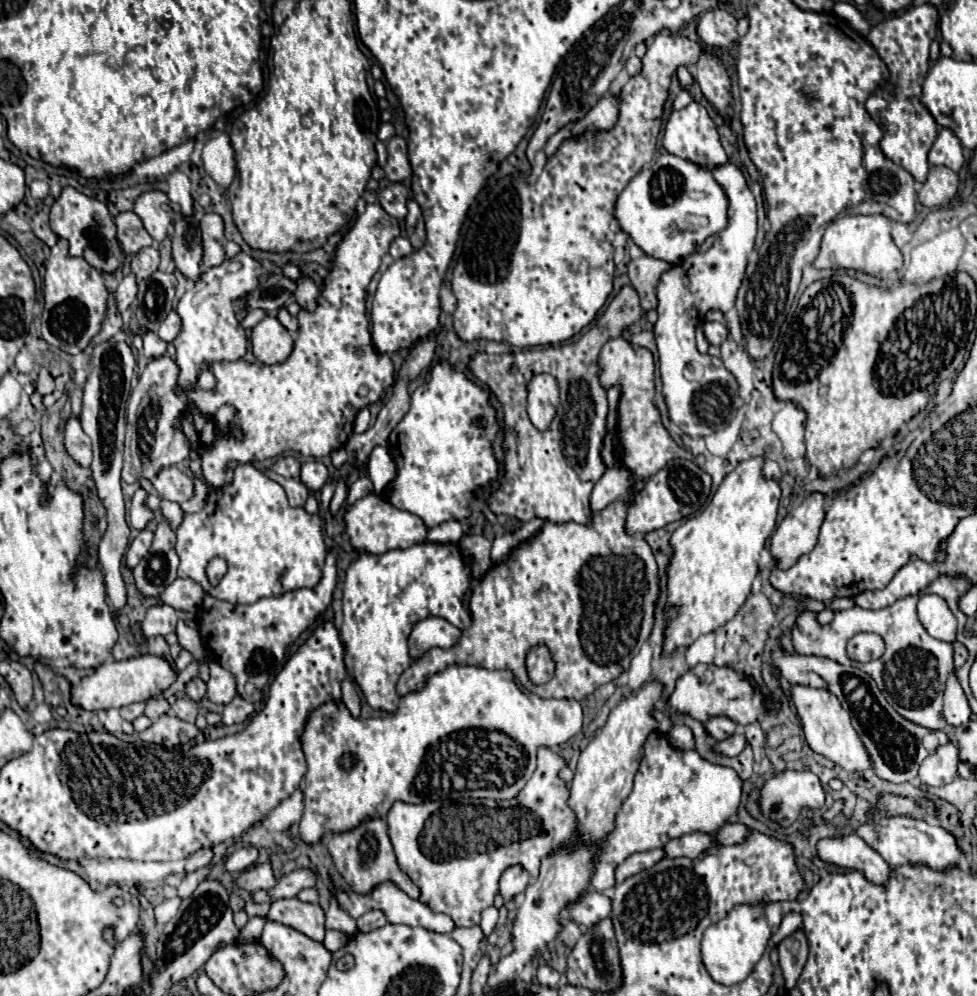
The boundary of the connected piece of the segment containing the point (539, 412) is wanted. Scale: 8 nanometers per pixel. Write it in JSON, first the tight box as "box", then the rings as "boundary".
{"box":[528,374,558,430],"boundary":[[[538,374],[528,382],[528,412],[538,430],[546,430],[556,414],[558,384],[548,374]]]}

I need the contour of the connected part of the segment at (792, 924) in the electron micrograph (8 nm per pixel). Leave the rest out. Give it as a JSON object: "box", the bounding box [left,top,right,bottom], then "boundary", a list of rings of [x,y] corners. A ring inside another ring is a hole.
{"box":[770,912,802,948],"boundary":[[[788,912],[788,914],[782,918],[782,924],[780,924],[778,932],[772,936],[770,948],[774,948],[776,944],[780,944],[786,936],[790,936],[792,932],[796,932],[798,928],[802,928],[802,916],[796,914],[796,912]]]}

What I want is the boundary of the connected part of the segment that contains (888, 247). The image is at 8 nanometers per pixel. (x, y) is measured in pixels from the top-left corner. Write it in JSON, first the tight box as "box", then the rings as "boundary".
{"box":[814,216,902,278],"boundary":[[[844,216],[828,224],[822,238],[820,254],[814,260],[816,268],[844,268],[858,270],[876,278],[886,278],[888,272],[902,268],[902,252],[890,236],[890,220],[886,216]]]}

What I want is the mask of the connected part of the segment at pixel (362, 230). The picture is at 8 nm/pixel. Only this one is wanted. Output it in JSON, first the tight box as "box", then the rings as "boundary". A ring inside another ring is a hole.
{"box":[188,204,400,486],"boundary":[[[368,204],[366,212],[356,218],[356,224],[344,236],[340,246],[336,248],[336,264],[330,276],[324,280],[324,290],[318,296],[318,308],[314,312],[300,310],[298,322],[300,332],[294,342],[294,350],[284,364],[274,366],[258,366],[246,360],[236,362],[218,362],[212,366],[212,372],[218,380],[216,392],[206,390],[192,390],[188,400],[194,404],[196,410],[202,414],[216,414],[222,404],[236,406],[238,414],[230,422],[230,426],[240,426],[246,432],[244,440],[232,438],[226,434],[220,438],[206,454],[202,454],[202,472],[212,486],[224,484],[226,466],[236,460],[240,464],[248,462],[262,462],[264,458],[278,458],[282,452],[298,452],[302,456],[322,458],[330,452],[342,448],[352,434],[352,424],[360,408],[376,402],[380,394],[394,384],[394,366],[388,354],[380,354],[374,348],[370,336],[370,322],[364,314],[364,294],[370,278],[380,266],[382,256],[388,252],[390,242],[400,236],[400,226],[396,226],[396,218],[386,214],[380,204]]]}

